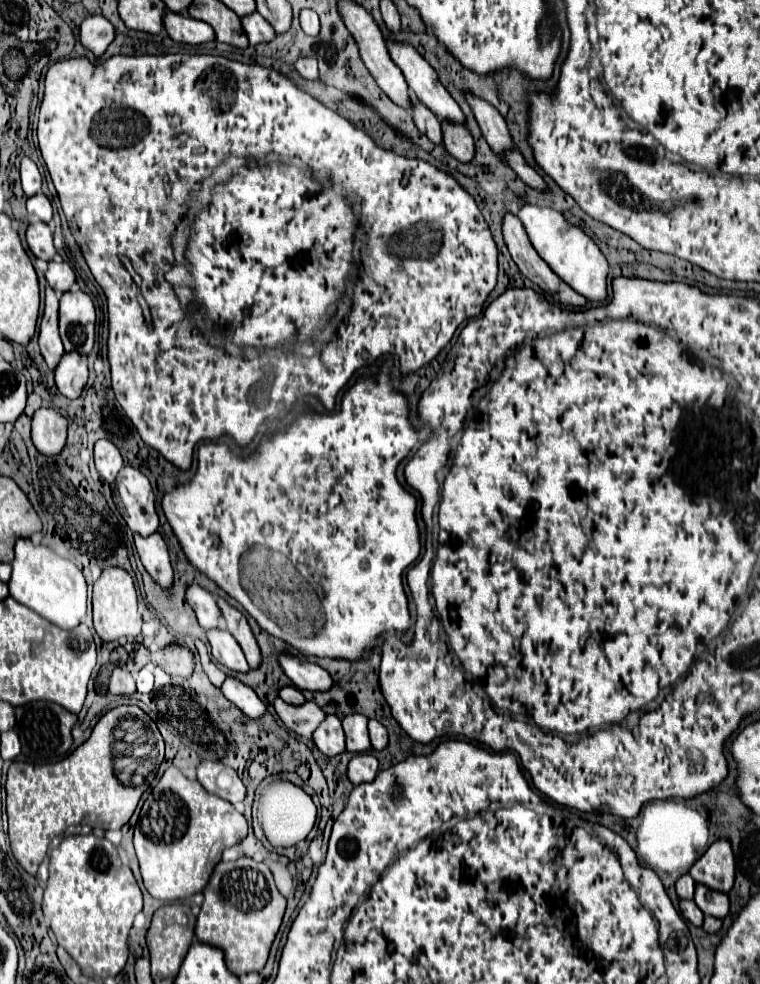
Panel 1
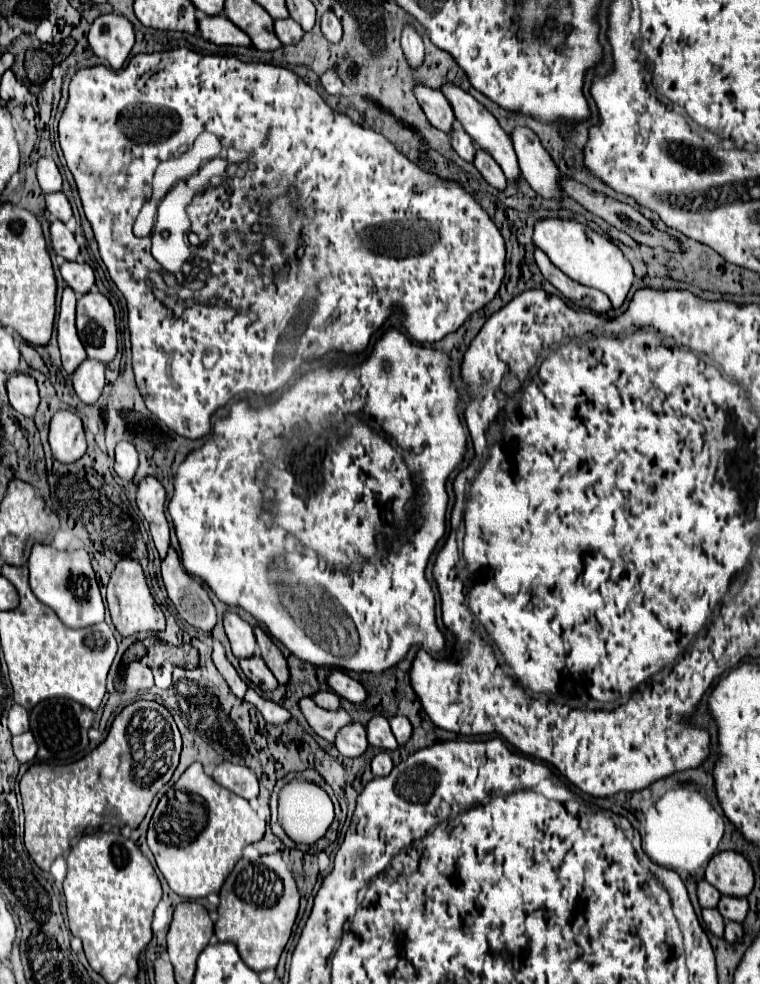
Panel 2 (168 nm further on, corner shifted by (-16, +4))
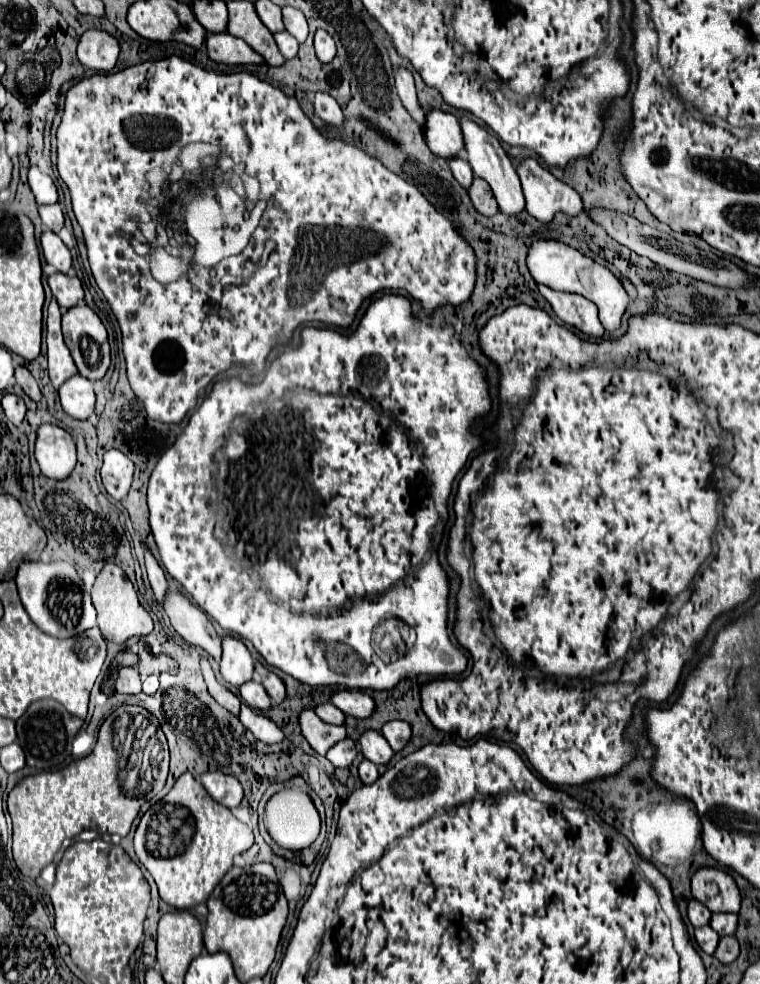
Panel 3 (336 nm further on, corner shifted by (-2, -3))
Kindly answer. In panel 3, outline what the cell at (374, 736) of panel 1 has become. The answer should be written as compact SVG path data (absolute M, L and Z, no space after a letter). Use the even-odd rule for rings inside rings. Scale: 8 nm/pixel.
M388 721L382 727L382 735L386 737L386 741L390 743L390 747L394 751L400 751L412 737L412 729L406 721Z

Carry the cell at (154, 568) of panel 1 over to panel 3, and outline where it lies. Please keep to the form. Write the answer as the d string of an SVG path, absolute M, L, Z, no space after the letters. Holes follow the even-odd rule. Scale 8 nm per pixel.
M176 589L168 591L166 603L162 603L162 605L164 605L164 609L166 609L166 613L168 613L170 621L172 621L172 627L176 629L176 633L184 641L204 649L210 657L220 661L220 657L222 657L222 639L218 637L214 625L204 615L204 611L194 607Z

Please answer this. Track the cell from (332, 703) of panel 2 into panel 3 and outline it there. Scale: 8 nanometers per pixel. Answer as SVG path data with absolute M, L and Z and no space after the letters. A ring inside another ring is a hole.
M322 703L322 705L318 705L314 711L318 713L318 717L320 717L322 721L332 723L332 725L344 725L344 721L346 721L346 715L344 715L338 707L334 707L332 703Z

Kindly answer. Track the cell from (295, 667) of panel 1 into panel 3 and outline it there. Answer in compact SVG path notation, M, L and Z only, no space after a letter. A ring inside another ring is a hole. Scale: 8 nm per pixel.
M338 691L332 695L332 703L346 715L366 719L374 713L374 699L362 691Z

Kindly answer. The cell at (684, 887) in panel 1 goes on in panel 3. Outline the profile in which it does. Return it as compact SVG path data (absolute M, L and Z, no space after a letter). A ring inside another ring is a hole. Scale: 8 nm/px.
M696 899L690 901L690 905L688 905L688 919L690 919L690 923L694 927L708 925L710 923L710 917L712 917L712 913L702 903L696 903Z

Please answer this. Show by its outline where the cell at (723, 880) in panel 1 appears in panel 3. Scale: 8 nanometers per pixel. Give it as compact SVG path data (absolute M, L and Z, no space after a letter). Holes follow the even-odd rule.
M698 869L692 877L692 897L706 905L712 913L740 911L740 891L734 879L720 869Z

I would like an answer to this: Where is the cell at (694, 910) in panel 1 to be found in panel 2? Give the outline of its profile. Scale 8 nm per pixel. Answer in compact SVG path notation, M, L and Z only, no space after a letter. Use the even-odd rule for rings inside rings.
M704 908L702 910L702 920L708 926L708 930L714 936L722 936L724 934L724 918L720 916L720 912L716 908Z

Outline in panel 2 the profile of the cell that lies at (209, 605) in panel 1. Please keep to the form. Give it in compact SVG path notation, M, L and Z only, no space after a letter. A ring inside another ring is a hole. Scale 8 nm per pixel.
M228 610L224 612L224 630L226 636L232 644L232 652L236 658L244 658L244 656L252 656L256 652L256 638L254 638L254 630L252 626L240 618L236 612Z

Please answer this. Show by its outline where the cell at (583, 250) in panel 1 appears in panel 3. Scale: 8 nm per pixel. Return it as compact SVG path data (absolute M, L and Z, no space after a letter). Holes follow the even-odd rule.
M534 241L528 253L528 269L538 285L546 285L554 291L578 293L590 299L592 303L596 303L600 311L600 323L604 325L606 331L614 333L620 327L622 315L626 313L630 297L626 295L622 283L616 279L616 275L608 267L594 263L592 259L584 257L582 253L578 253L576 249L560 241Z

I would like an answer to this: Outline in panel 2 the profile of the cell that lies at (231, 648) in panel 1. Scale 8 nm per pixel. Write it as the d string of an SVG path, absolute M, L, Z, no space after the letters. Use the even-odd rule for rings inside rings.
M258 654L240 660L240 668L242 668L242 672L246 674L246 678L248 678L254 686L258 686L260 690L270 692L270 690L274 690L274 688L278 686L274 674L268 670L268 666L262 662L262 658L260 658Z

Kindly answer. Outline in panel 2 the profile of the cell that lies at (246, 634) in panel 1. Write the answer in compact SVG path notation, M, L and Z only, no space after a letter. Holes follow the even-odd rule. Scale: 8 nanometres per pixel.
M260 626L254 628L256 634L256 644L260 650L260 656L264 658L266 666L272 670L272 674L276 676L276 680L280 684L288 682L288 666L286 666L286 658L282 656L282 652L278 650L278 646L272 642L272 638L268 636L266 630L262 630Z

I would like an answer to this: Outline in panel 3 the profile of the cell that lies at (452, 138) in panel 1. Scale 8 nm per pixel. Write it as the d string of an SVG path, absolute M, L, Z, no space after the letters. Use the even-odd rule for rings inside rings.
M474 179L474 183L468 189L468 193L470 193L472 205L474 205L474 209L478 213L482 213L486 217L492 217L498 211L498 205L494 203L494 195L492 195L490 187L482 179Z

